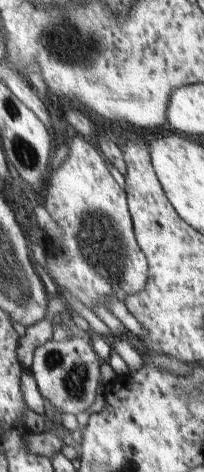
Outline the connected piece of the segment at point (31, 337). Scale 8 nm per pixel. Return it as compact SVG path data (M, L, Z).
M57 317L54 321L44 319L33 327L26 328L25 333L21 336L20 346L17 348L17 357L22 368L30 371L36 349L56 336L59 336Z

